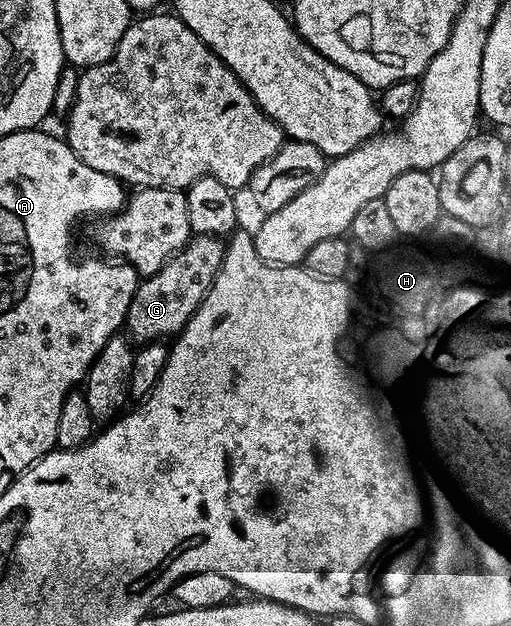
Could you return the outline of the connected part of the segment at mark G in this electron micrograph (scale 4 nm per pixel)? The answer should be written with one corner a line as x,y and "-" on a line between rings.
193,234
153,275
141,278
129,303
126,331
128,329
134,338
140,339
136,341
164,341
167,335
179,335
218,273
224,259
224,248
225,244
215,235

